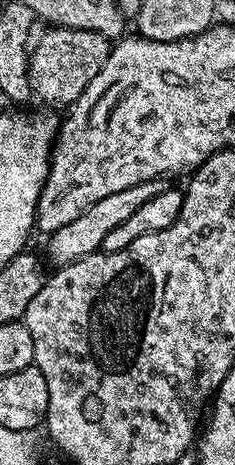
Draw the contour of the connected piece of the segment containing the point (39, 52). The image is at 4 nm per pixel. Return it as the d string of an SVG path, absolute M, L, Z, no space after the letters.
M69 27L47 28L44 36L35 40L28 56L28 80L32 86L32 95L40 98L48 107L71 107L78 97L98 77L102 65L110 50L109 36L97 31L70 29Z

